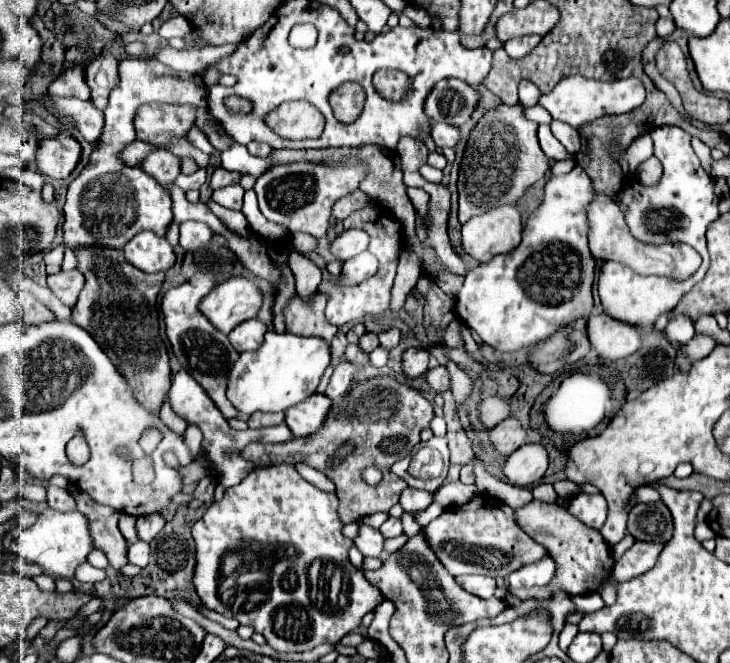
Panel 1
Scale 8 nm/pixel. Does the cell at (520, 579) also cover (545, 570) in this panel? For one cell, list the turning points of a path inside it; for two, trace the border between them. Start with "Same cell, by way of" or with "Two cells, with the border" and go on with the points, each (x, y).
Same cell, by way of (532, 572)

